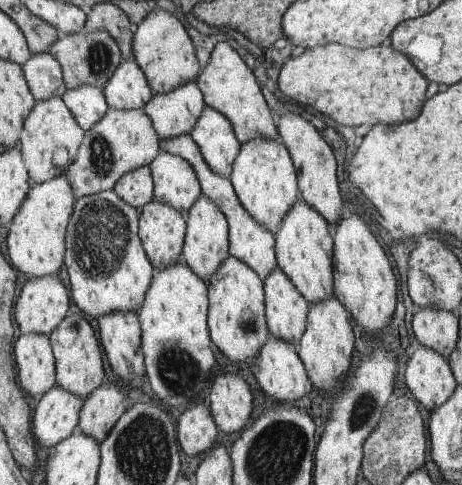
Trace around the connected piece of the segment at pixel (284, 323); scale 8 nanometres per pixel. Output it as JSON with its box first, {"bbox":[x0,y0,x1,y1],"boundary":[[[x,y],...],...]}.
{"bbox":[263,266,311,347],"boundary":[[[278,266],[263,281],[270,334],[297,347],[306,332],[311,304]]]}

